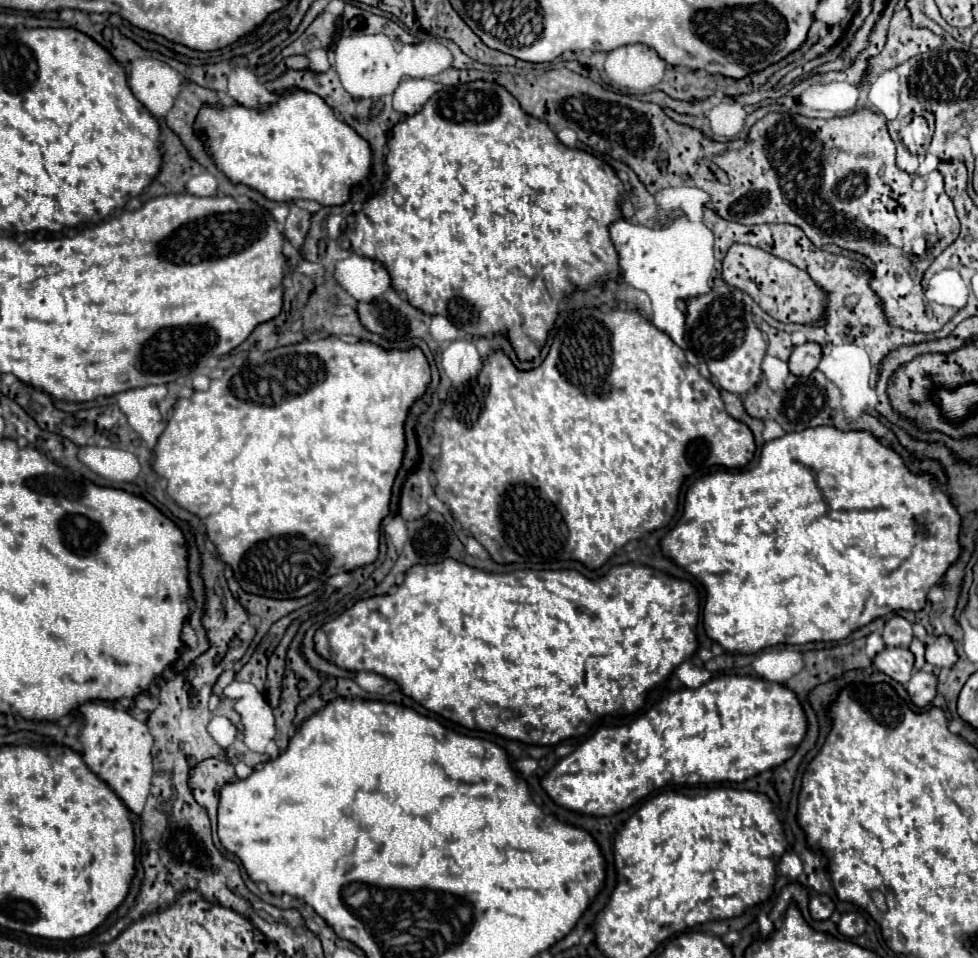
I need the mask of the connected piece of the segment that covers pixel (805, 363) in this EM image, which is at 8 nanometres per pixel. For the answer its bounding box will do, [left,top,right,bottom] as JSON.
[788,343,820,377]

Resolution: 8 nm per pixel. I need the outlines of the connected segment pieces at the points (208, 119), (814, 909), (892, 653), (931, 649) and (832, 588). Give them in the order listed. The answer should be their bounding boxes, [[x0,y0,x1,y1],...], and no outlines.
[[196,91,372,205],[810,895,834,919],[872,647,914,683],[926,635,958,667],[662,425,960,653]]

